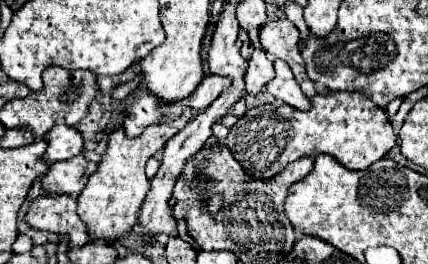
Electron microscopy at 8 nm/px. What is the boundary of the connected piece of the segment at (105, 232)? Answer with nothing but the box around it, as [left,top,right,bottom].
[76,108,192,243]

